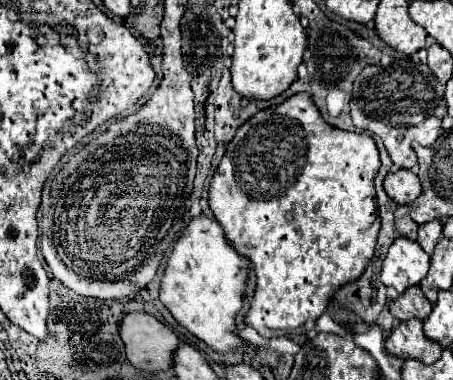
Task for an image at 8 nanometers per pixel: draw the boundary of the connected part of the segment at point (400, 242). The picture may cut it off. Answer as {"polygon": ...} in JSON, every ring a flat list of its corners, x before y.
{"polygon":[[399,236,391,244,383,260,381,282,385,286,393,286,397,292,403,292,409,286,419,284,425,278,427,268,429,268,427,252,415,240]]}

